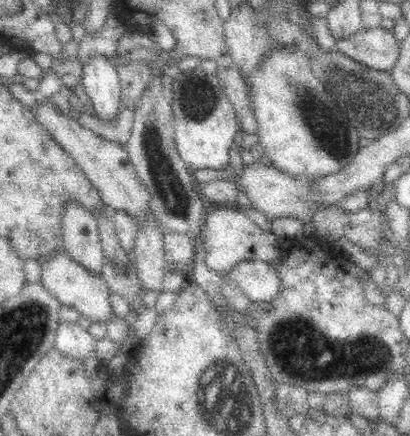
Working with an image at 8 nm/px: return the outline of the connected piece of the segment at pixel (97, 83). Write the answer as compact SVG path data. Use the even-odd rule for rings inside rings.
M93 54L82 65L82 80L81 84L85 88L87 95L89 95L90 106L89 111L94 111L96 117L103 119L103 121L111 121L117 119L116 115L119 113L120 107L120 83L116 67L113 62L105 55Z

